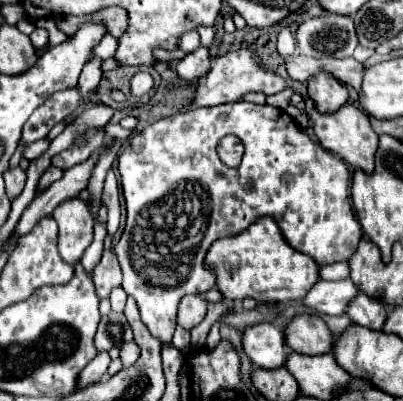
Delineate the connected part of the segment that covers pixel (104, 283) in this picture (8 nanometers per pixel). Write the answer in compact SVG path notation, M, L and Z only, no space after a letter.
M104 250L100 264L92 272L92 280L96 286L98 298L108 298L110 290L122 284L122 272L112 250Z

